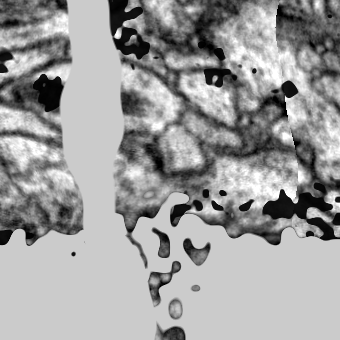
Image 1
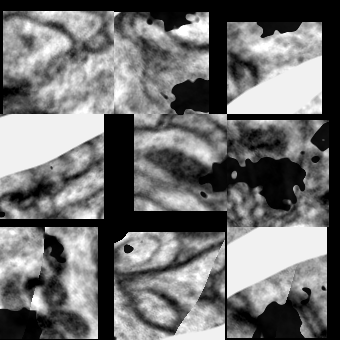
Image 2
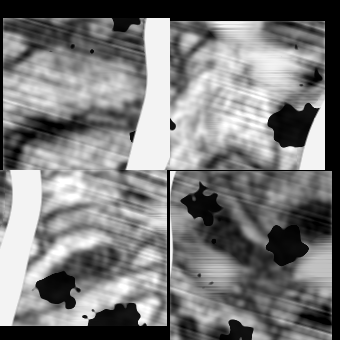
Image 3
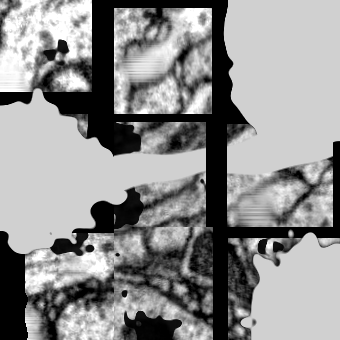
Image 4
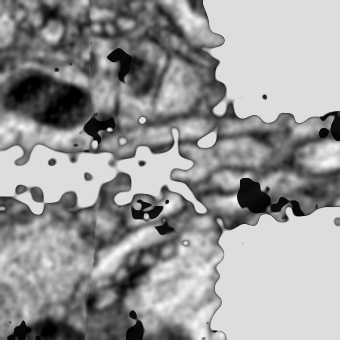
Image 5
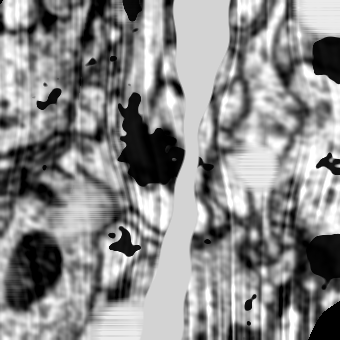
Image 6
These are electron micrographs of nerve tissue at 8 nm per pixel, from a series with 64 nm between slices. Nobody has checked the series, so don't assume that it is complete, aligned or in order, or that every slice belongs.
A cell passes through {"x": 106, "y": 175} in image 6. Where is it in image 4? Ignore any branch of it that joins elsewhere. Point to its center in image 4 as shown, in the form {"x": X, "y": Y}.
{"x": 208, "y": 264}

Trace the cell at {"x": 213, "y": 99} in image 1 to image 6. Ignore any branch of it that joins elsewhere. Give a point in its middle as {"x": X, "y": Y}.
{"x": 227, "y": 187}

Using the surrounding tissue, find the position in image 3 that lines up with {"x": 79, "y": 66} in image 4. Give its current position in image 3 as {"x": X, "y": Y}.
{"x": 241, "y": 148}

